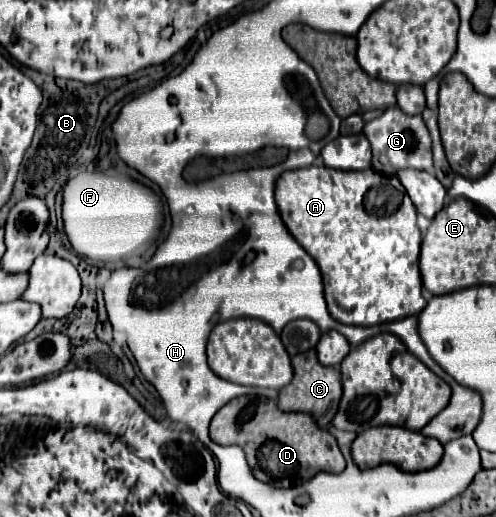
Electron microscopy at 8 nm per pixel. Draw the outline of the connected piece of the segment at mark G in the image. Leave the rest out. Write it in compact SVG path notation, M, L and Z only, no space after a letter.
M391 106L383 112L383 116L371 120L365 124L363 134L367 136L373 160L371 168L379 174L395 174L403 168L415 168L415 170L427 170L433 172L433 160L431 160L431 138L427 132L427 126L423 124L421 116L407 116L397 106Z

